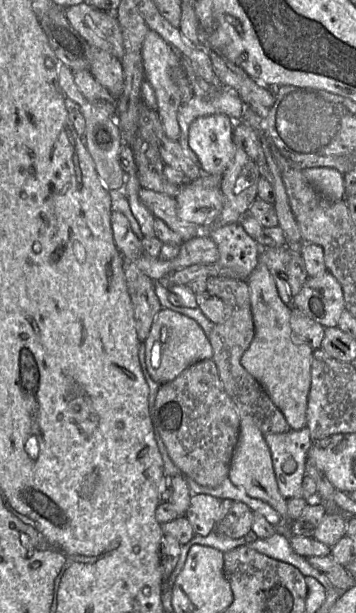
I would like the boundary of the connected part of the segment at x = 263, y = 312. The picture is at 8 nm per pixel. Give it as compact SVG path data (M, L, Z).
M258 264L247 278L255 336L241 364L265 389L293 430L307 426L306 411L311 386L313 349L295 336L290 325L291 306L279 297L269 269Z

